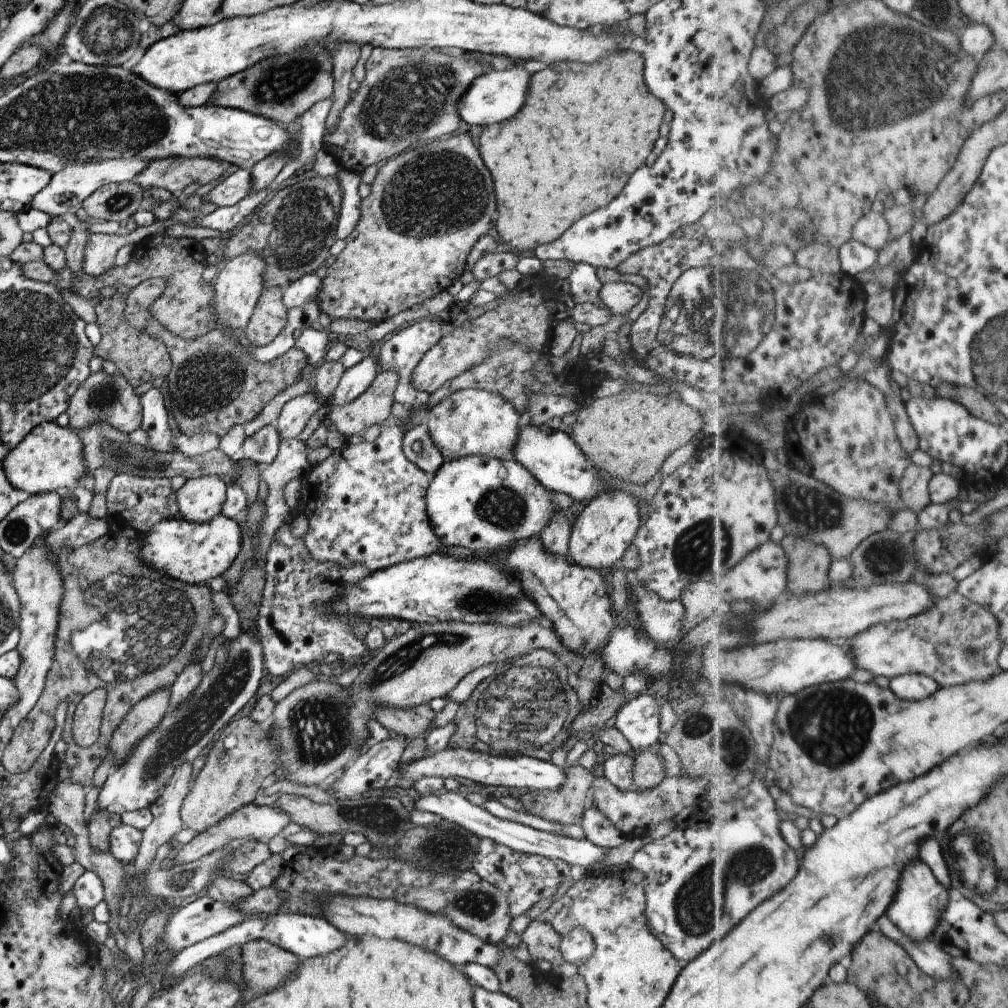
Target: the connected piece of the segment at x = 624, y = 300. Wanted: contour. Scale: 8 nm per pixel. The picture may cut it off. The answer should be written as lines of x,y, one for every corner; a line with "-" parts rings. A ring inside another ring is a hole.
606,282
601,288
601,300
604,307
614,316
626,316
640,302
644,288
626,282

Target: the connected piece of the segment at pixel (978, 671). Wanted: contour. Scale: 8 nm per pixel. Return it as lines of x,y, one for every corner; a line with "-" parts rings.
956,589
914,618
871,627
846,642
853,648
858,666
874,676
891,680
906,674
928,674
942,687
950,687
990,680
1003,671
999,660
1006,644
1001,632
1001,620
989,608

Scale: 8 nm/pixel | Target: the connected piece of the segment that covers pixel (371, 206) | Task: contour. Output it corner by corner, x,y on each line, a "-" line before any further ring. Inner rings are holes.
464,131
454,134
443,140
433,140
414,149
406,149
404,152
392,156
384,166
378,169
374,181
370,184
371,192
369,196
363,198
360,208
360,220
356,228
345,238
346,246
344,250
337,255
335,262
326,270
325,278
321,279
322,288
316,298
320,312
326,312
328,316
332,316
334,320
338,318
352,318
354,320
363,320
364,322
382,322
400,314
408,308
412,308
415,304
420,304
424,300
428,300
440,292
447,290
454,282
466,271
466,259
476,241
490,232
490,228
494,225
496,217
496,196
494,196
494,186
492,186
492,176
488,172
488,168
484,166
476,146
472,144
472,140
466,136

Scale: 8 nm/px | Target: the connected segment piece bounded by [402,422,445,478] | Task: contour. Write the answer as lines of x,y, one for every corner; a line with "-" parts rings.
424,422
408,428
402,444
404,444
402,448
406,458
412,464
416,464
420,470
426,472
430,478
445,462
440,450
434,446
428,427

